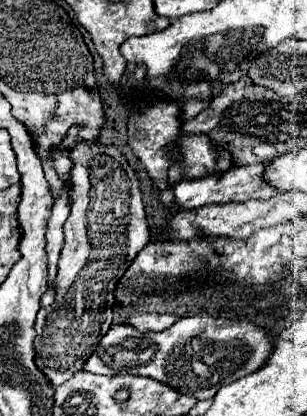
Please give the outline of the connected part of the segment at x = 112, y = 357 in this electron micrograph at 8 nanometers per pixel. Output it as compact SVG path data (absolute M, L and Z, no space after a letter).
M190 316L182 318L162 332L138 332L130 326L114 324L100 340L94 354L84 364L92 374L136 374L154 378L180 394L198 400L214 398L220 386L230 384L246 374L252 374L268 360L272 340L260 326L244 320Z

